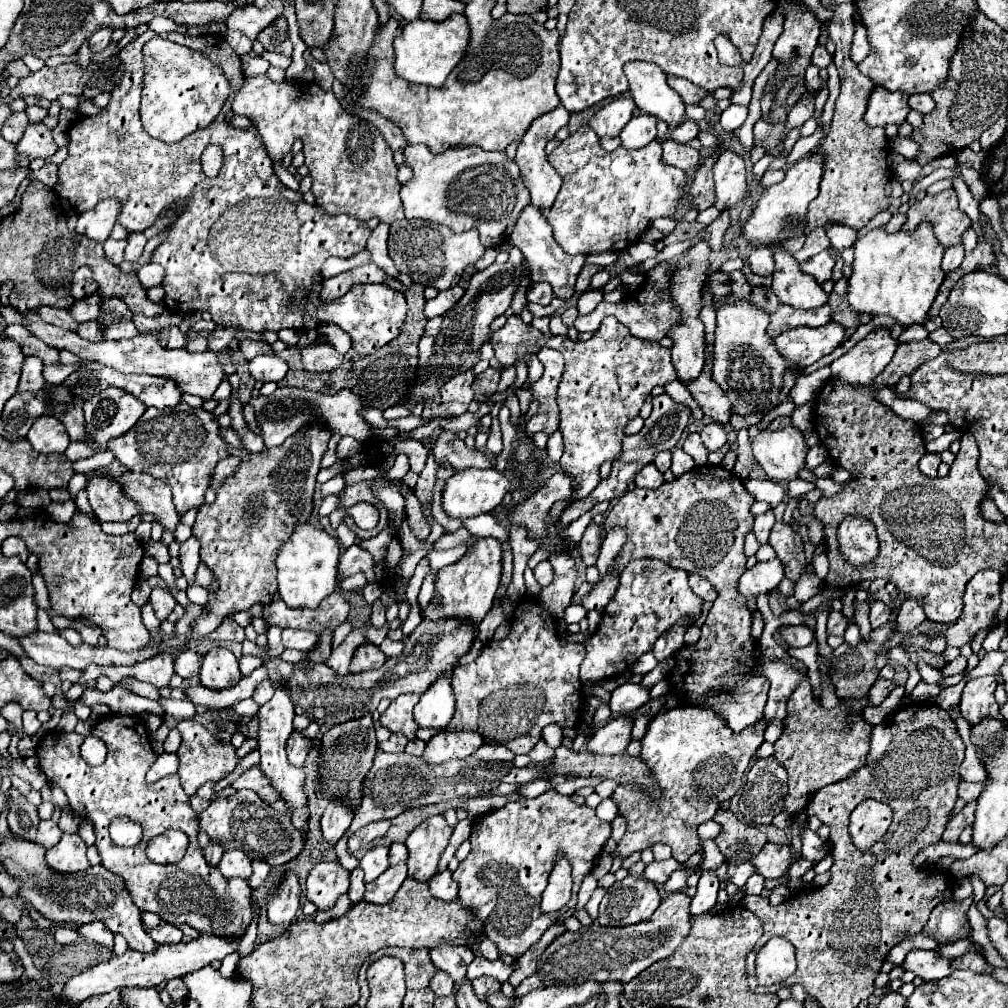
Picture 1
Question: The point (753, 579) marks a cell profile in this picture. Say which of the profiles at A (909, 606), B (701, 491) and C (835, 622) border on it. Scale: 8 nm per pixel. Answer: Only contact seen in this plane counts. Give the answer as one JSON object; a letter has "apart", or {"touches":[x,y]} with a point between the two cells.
{"A":"apart","B":{"touches":[738,585]},"C":"apart"}

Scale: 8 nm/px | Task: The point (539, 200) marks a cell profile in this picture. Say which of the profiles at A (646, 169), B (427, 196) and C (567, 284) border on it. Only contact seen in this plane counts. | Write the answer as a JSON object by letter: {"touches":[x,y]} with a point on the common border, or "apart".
{"A":{"touches":[561,179]},"B":{"touches":[522,180]},"C":{"touches":[536,207]}}

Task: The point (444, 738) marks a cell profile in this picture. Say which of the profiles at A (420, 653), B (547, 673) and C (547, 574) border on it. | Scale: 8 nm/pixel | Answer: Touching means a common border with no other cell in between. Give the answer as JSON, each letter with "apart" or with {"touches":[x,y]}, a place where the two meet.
{"A":"apart","B":{"touches":[468,730]},"C":"apart"}

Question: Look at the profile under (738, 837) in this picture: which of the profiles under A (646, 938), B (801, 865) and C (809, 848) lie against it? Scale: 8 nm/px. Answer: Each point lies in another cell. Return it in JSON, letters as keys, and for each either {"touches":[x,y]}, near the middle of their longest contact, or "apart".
{"A":"apart","B":"apart","C":"apart"}

